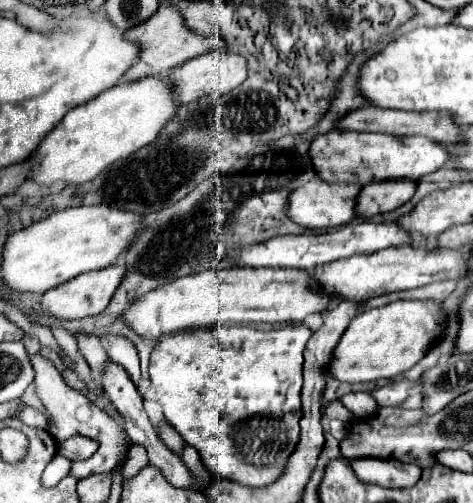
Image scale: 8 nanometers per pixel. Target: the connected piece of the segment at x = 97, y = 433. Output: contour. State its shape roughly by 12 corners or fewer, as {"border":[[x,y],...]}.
{"border":[[32,353],[36,395],[56,439],[80,433],[100,441],[68,475],[110,473],[126,431],[50,359]]}

